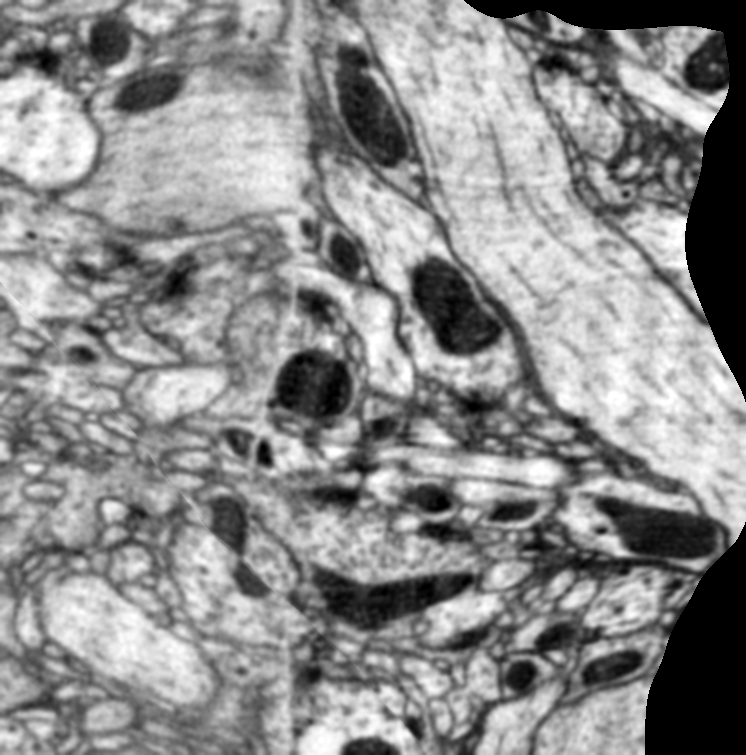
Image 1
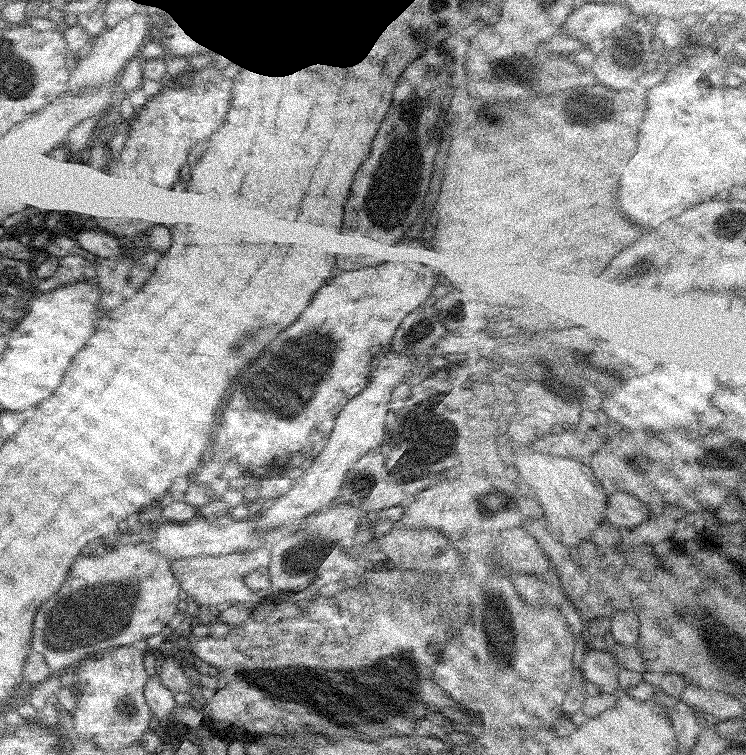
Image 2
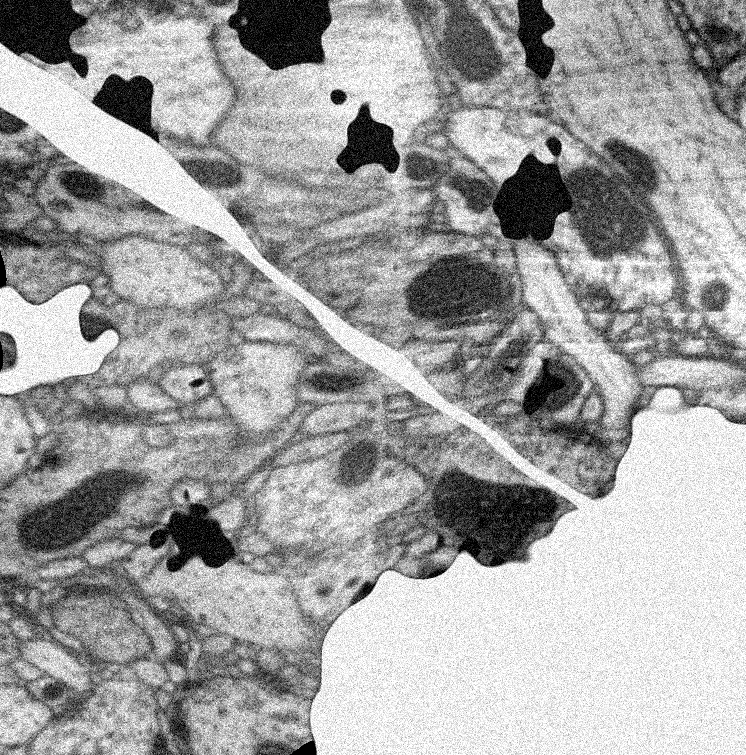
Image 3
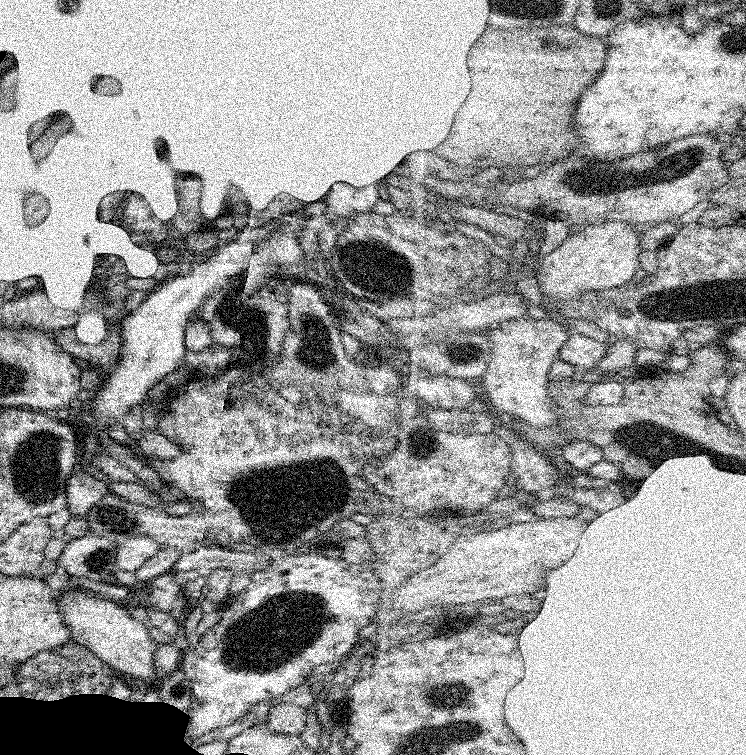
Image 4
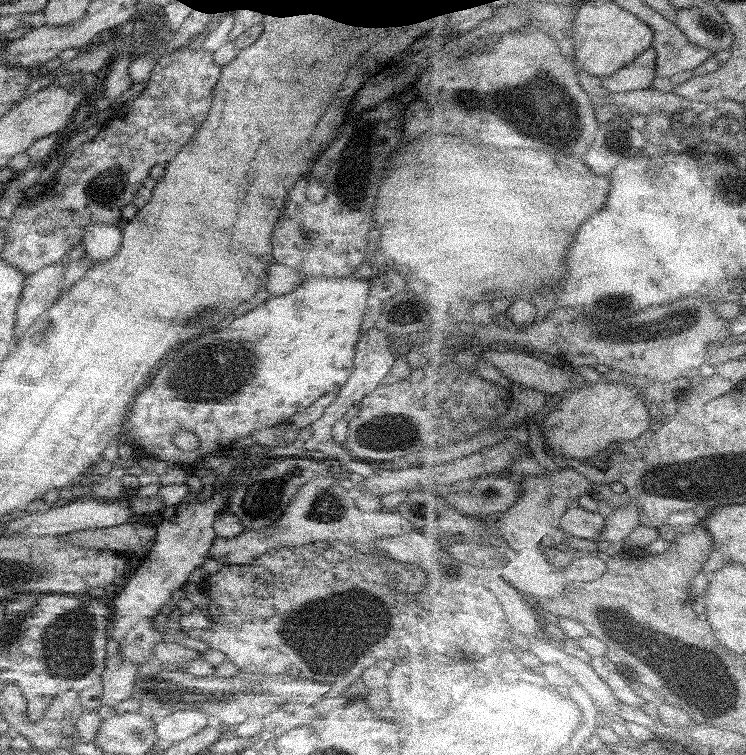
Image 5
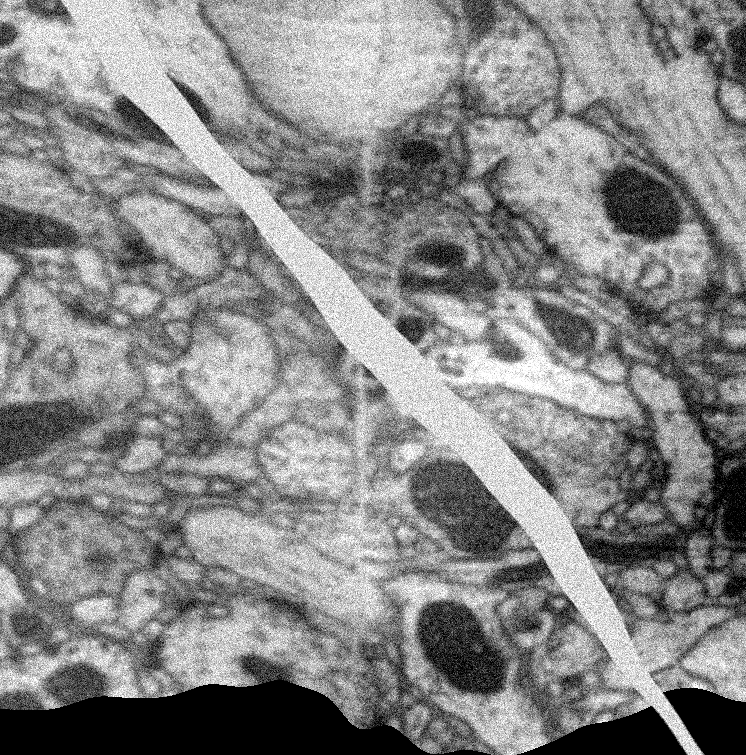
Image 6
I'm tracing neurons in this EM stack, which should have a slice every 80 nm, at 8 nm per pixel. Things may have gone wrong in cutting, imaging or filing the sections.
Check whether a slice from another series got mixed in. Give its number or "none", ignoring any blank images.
none

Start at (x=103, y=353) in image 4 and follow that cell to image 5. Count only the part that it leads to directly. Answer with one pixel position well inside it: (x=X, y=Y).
(x=124, y=538)

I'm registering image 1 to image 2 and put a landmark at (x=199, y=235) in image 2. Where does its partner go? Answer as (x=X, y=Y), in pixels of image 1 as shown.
(x=549, y=174)

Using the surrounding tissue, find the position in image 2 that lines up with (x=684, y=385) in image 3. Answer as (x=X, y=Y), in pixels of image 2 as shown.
(x=177, y=554)

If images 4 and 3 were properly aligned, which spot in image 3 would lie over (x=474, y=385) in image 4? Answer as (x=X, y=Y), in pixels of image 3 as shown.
(x=307, y=412)

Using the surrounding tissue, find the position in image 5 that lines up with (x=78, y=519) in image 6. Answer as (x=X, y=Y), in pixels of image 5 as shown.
(x=656, y=753)

